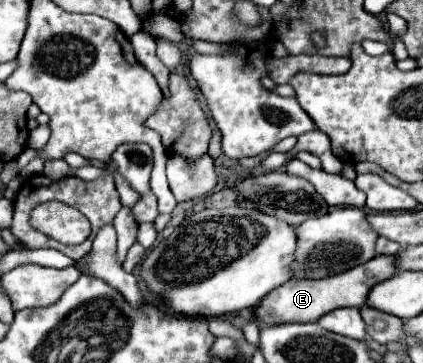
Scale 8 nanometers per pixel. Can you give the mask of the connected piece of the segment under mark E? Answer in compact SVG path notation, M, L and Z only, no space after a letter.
M376 255L368 263L362 263L358 267L346 269L324 279L290 279L288 283L280 285L260 301L260 305L254 311L254 317L260 323L260 327L264 327L282 321L316 321L318 317L330 313L336 307L362 307L374 285L394 277L400 271L396 259L396 255Z

